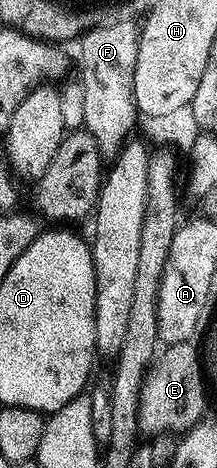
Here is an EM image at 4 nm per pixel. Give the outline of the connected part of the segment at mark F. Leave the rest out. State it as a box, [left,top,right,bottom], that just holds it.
[72,20,140,156]

